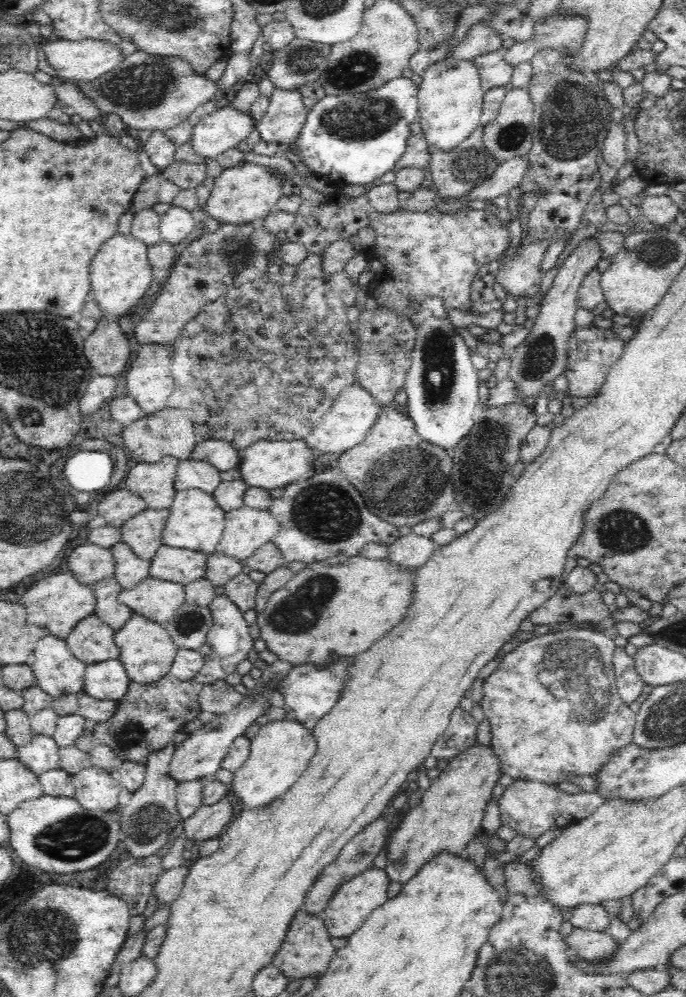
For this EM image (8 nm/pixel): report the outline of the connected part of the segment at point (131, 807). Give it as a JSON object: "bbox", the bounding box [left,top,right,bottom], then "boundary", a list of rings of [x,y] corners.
{"bbox":[120,740,182,858],"boundary":[[[172,740],[164,749],[154,752],[147,759],[145,764],[147,771],[142,786],[132,793],[130,802],[120,812],[122,839],[128,846],[129,854],[134,857],[146,858],[156,854],[156,851],[166,844],[169,834],[178,826],[178,822],[182,821],[175,805],[179,784],[168,773],[168,766],[172,762],[177,746]]]}

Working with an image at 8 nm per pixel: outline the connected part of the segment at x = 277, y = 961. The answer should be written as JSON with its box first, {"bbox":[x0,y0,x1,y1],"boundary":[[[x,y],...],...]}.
{"bbox":[271,910,336,981],"boundary":[[[300,910],[293,918],[284,942],[271,964],[276,965],[276,968],[282,971],[290,981],[322,977],[328,970],[336,950],[332,939],[322,915]]]}

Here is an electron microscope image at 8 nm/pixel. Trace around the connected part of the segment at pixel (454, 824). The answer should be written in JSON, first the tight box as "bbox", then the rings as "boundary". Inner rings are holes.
{"bbox":[384,742,502,884],"boundary":[[[476,742],[470,749],[462,752],[456,758],[450,759],[448,766],[441,771],[439,777],[430,780],[431,785],[424,790],[420,803],[410,809],[404,816],[404,820],[390,834],[385,848],[388,862],[384,870],[391,882],[400,882],[400,884],[408,882],[413,876],[416,876],[424,864],[432,860],[432,857],[438,856],[440,852],[464,855],[468,842],[481,832],[481,822],[486,805],[492,797],[492,789],[502,774],[500,761],[492,753],[490,744],[484,746]]]}

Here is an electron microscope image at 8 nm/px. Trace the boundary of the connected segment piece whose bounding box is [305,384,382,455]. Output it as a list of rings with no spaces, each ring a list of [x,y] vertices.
[[[359,384],[343,388],[330,410],[322,416],[305,441],[308,447],[316,452],[340,455],[366,438],[366,434],[376,424],[381,411],[380,406],[376,404],[376,399]]]

